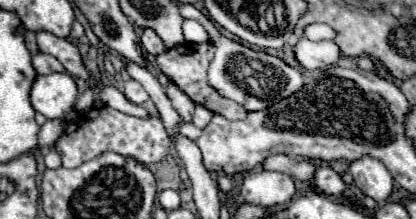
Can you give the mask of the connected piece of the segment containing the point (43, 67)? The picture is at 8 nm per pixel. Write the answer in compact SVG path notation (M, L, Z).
M36 54L34 58L32 58L32 64L34 64L34 70L38 72L38 74L52 74L52 72L66 72L64 70L64 66L54 58L54 56L50 56L50 54Z

